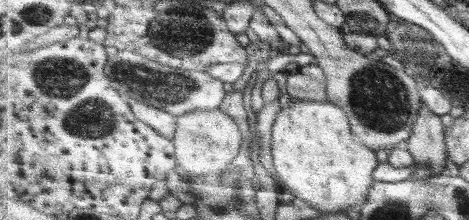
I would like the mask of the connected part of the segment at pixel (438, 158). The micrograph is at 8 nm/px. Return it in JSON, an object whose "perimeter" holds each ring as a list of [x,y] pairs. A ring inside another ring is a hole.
{"perimeter":[[[424,102],[412,137],[408,140],[409,150],[415,155],[416,162],[429,165],[437,175],[444,174],[447,158],[450,158],[446,129],[441,115],[433,112]]]}

